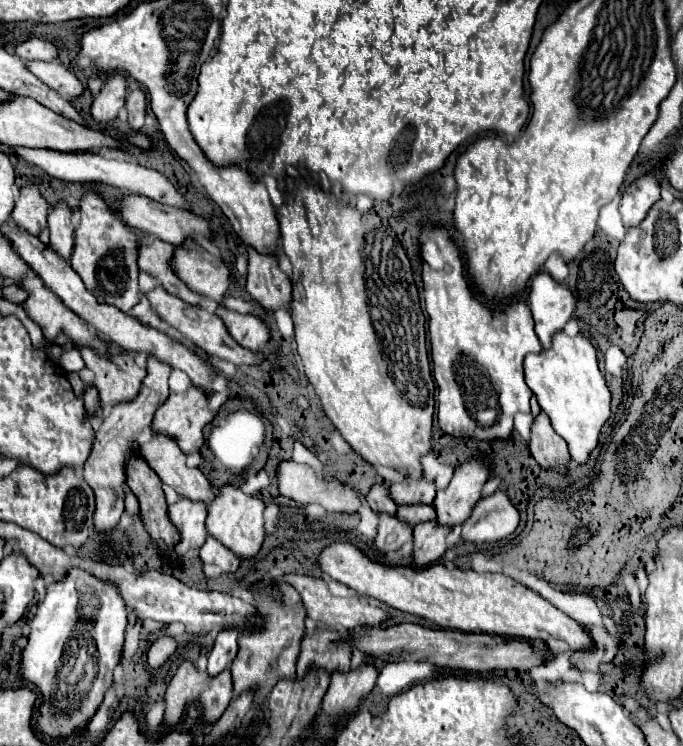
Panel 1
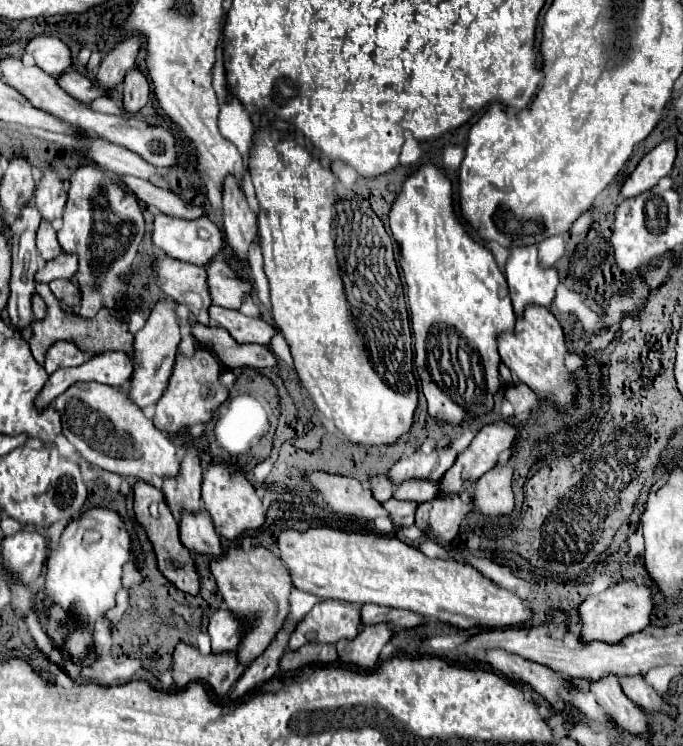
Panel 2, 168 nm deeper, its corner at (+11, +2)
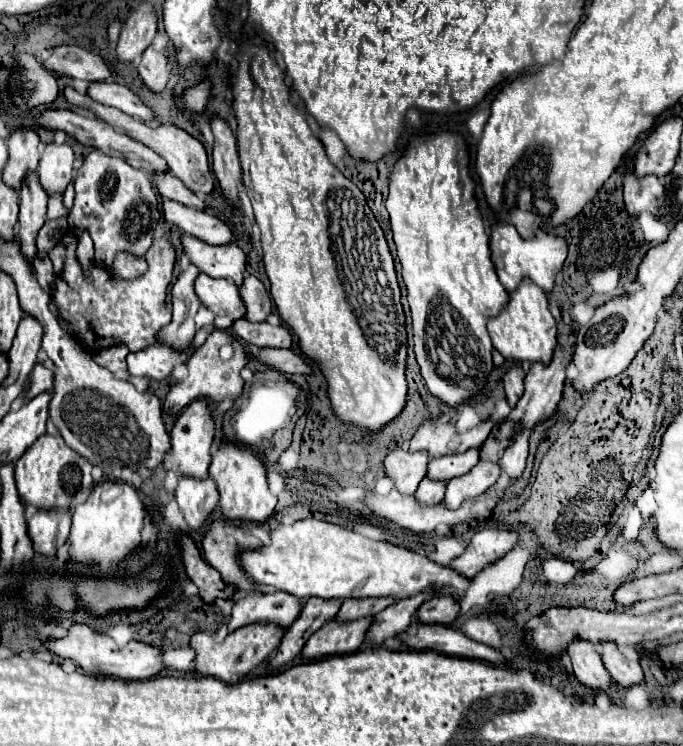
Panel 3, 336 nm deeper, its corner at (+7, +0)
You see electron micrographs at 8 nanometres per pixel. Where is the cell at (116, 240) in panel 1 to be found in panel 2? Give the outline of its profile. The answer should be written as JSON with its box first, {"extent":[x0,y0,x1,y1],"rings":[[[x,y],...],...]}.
{"extent":[57,164,145,318],"rings":[[[93,164],[79,166],[71,176],[67,206],[63,212],[63,226],[57,232],[63,252],[79,256],[77,284],[83,290],[81,318],[95,318],[107,306],[115,308],[127,300],[127,284],[119,278],[125,274],[139,250],[145,232],[145,218],[133,194],[119,186],[119,182],[105,170]]]}

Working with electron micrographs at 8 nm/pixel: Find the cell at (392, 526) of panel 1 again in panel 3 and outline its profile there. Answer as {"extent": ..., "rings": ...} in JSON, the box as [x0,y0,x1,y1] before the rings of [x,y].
{"extent":[413,478,445,506],"rings":[[[423,478],[417,492],[413,494],[413,498],[419,504],[433,506],[433,504],[439,504],[443,500],[443,494],[445,494],[445,482],[431,482],[429,478]]]}

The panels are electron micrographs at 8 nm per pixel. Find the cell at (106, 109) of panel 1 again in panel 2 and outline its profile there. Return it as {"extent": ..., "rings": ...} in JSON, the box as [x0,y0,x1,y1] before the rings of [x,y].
{"extent":[97,34,141,90],"rings":[[[133,34],[125,40],[117,42],[115,48],[103,58],[99,72],[97,72],[97,84],[105,86],[105,90],[115,88],[123,82],[125,74],[135,66],[135,58],[141,48],[141,36]]]}

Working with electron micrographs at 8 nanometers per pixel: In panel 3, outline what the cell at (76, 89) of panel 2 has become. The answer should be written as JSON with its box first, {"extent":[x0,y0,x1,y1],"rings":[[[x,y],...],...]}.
{"extent":[87,80,153,122],"rings":[[[103,80],[97,84],[89,84],[87,96],[99,104],[113,106],[113,108],[117,108],[129,116],[135,116],[139,120],[145,120],[145,122],[153,120],[153,112],[127,86]]]}

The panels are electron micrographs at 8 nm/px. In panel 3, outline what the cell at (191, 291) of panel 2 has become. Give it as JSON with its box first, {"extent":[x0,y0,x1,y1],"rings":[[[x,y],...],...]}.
{"extent":[195,274,245,328],"rings":[[[199,274],[195,280],[195,294],[205,308],[215,314],[215,328],[231,328],[233,320],[243,318],[245,308],[237,294],[237,286],[233,280],[211,278]]]}

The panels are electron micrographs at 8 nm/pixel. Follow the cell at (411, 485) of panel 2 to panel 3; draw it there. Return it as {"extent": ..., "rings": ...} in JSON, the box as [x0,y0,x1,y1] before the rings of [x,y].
{"extent":[429,448,479,480],"rings":[[[471,448],[465,454],[441,456],[429,460],[429,480],[451,480],[467,474],[479,462],[479,448]]]}

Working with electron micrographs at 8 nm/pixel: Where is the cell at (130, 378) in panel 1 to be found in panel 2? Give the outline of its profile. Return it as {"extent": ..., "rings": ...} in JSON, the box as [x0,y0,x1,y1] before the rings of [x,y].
{"extent":[29,282,133,366],"rings":[[[43,282],[37,284],[37,294],[47,302],[47,318],[45,320],[37,320],[37,326],[33,326],[33,338],[29,338],[29,348],[33,358],[43,366],[45,354],[51,348],[51,342],[57,340],[73,340],[83,352],[91,352],[91,354],[99,354],[99,352],[109,352],[109,350],[123,350],[127,354],[133,352],[131,342],[133,342],[133,334],[127,328],[127,322],[123,320],[123,316],[115,310],[107,310],[103,308],[93,320],[81,320],[79,316],[69,316],[61,310],[59,300],[53,296],[51,288]]]}

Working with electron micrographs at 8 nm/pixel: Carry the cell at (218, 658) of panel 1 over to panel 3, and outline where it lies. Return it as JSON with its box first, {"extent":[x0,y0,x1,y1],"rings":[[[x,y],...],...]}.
{"extent":[227,590,299,632],"rings":[[[281,590],[267,594],[247,594],[233,604],[227,630],[235,632],[237,628],[257,622],[289,628],[289,624],[293,624],[293,620],[299,616],[299,610],[299,600]]]}

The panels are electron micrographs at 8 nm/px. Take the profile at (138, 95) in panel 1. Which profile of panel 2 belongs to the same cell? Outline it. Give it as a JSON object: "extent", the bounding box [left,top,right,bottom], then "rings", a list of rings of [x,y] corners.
{"extent":[123,68,151,112],"rings":[[[133,68],[123,82],[125,90],[123,90],[123,106],[129,112],[137,112],[141,110],[151,94],[151,86],[149,86],[149,78],[145,76],[145,72]]]}

